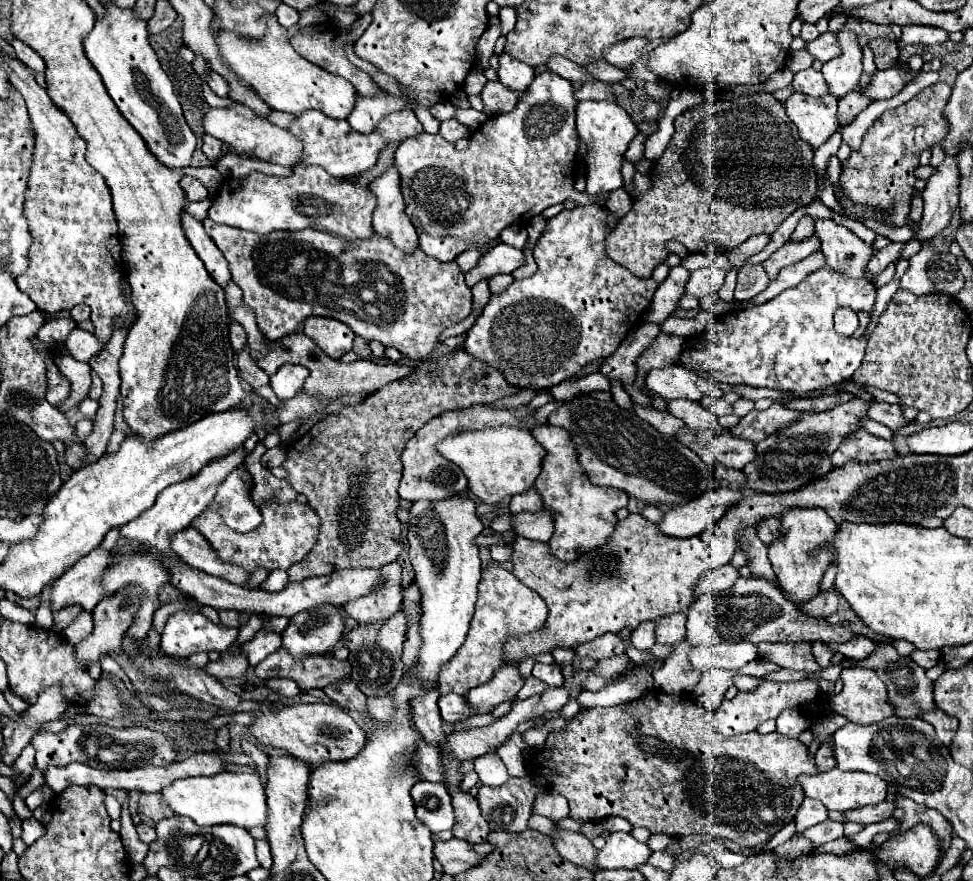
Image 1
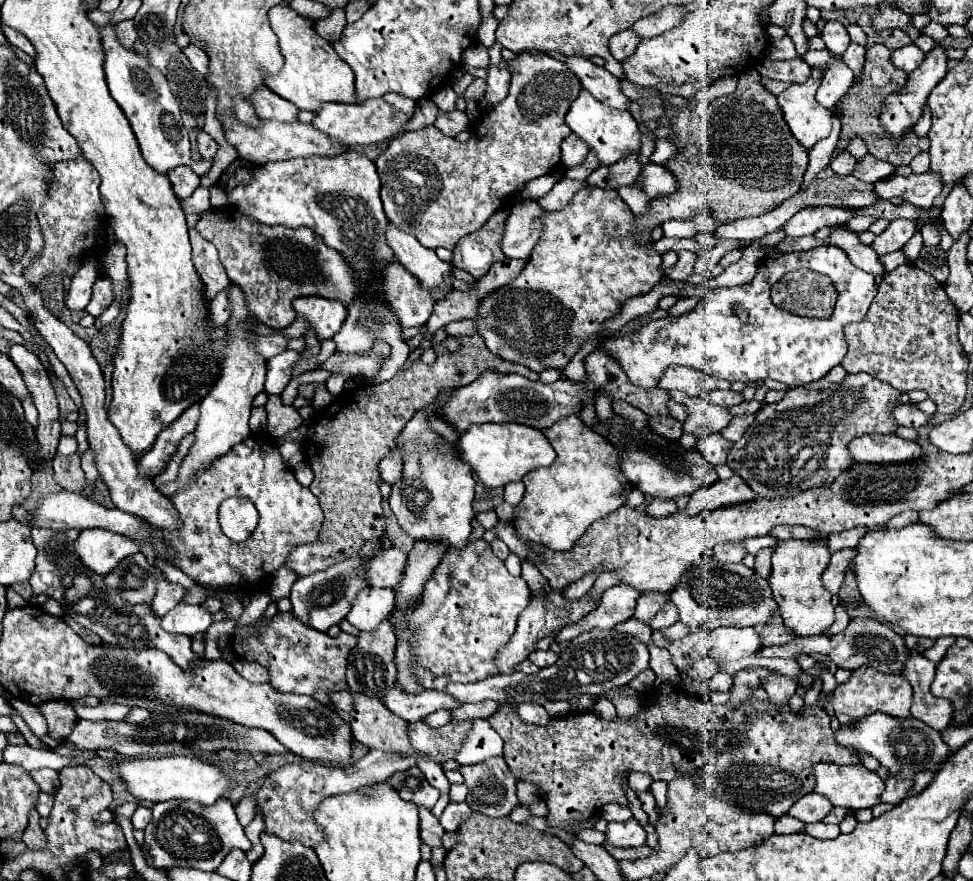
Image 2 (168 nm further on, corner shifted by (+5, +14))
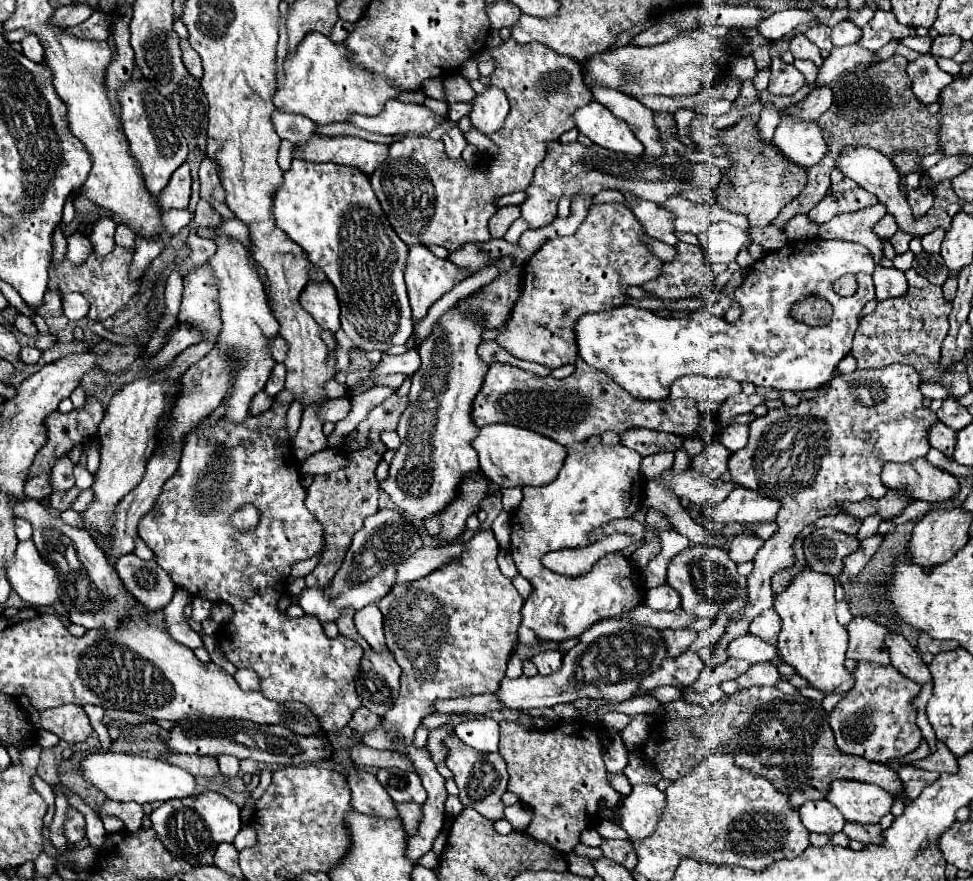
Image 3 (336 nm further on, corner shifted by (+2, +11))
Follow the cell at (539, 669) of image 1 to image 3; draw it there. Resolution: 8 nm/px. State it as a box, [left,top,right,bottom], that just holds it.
[532,651,562,675]

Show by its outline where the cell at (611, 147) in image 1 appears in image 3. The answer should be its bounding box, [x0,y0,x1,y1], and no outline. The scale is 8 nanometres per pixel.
[574,101,644,155]

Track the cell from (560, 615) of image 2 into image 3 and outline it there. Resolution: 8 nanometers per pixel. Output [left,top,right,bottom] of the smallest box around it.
[510,443,646,641]

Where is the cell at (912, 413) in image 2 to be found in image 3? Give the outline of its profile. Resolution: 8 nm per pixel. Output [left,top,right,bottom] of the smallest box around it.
[928,423,956,457]

